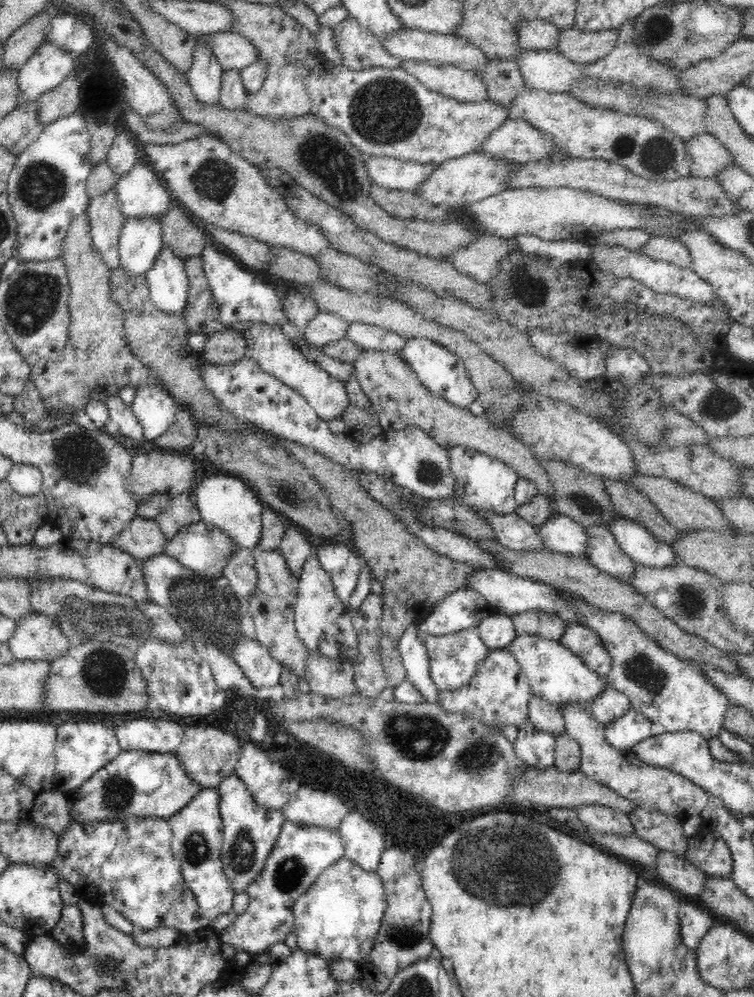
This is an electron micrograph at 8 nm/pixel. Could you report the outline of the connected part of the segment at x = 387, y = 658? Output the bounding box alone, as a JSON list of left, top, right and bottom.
[270,435,482,688]

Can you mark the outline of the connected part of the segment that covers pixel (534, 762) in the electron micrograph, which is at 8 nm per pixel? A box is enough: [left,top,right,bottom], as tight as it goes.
[513,720,555,770]

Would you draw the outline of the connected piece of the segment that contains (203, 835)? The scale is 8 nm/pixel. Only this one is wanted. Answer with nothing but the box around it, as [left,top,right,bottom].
[168,788,235,921]

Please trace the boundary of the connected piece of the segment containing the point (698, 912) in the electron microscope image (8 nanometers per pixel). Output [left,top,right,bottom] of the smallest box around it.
[679,900,714,949]

